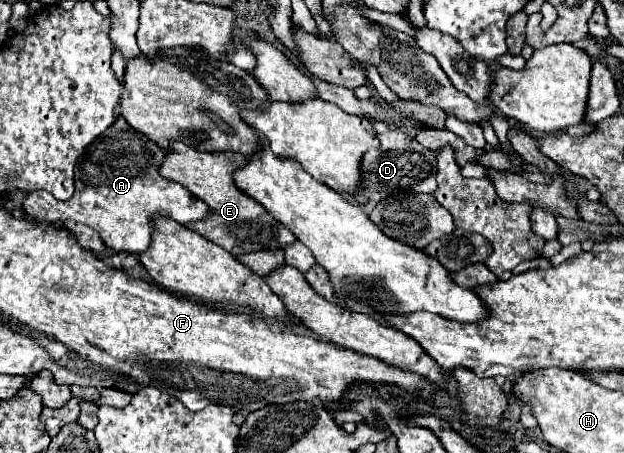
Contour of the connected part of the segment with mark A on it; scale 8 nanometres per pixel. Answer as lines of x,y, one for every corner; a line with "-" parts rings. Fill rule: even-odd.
117,117
117,121
85,149
85,155
77,159
75,193
71,199
59,201
51,193
33,191
25,197
23,211
29,217
49,223
65,219
85,223
95,229
105,247
113,249
115,253
141,253
151,241
153,215
163,215
177,223
189,223
199,221
207,213
207,205
187,193
183,185
165,181
161,175
157,175
163,157
163,149
159,149
145,135
133,131
125,119

